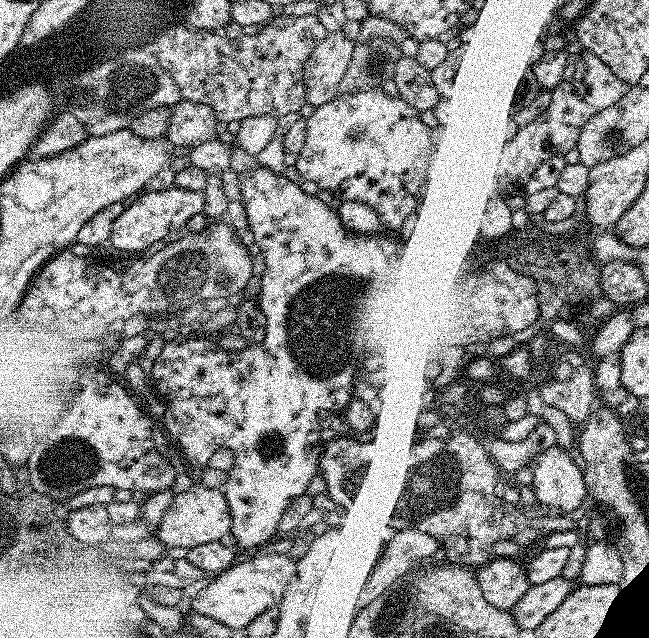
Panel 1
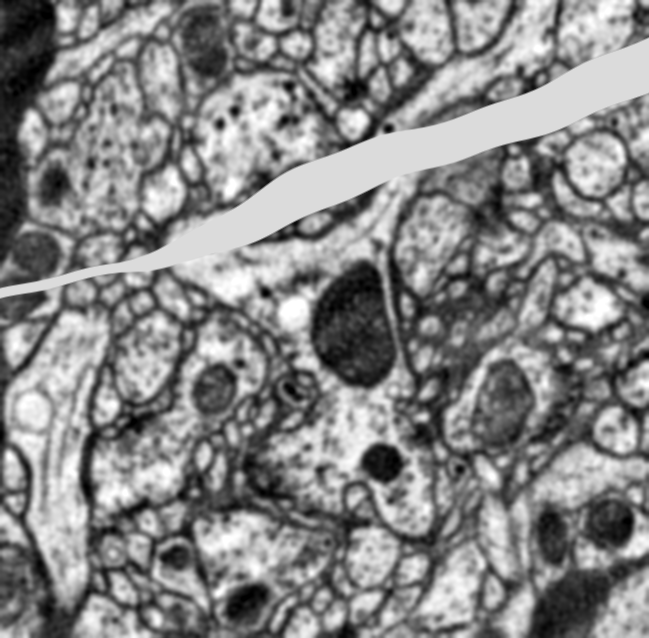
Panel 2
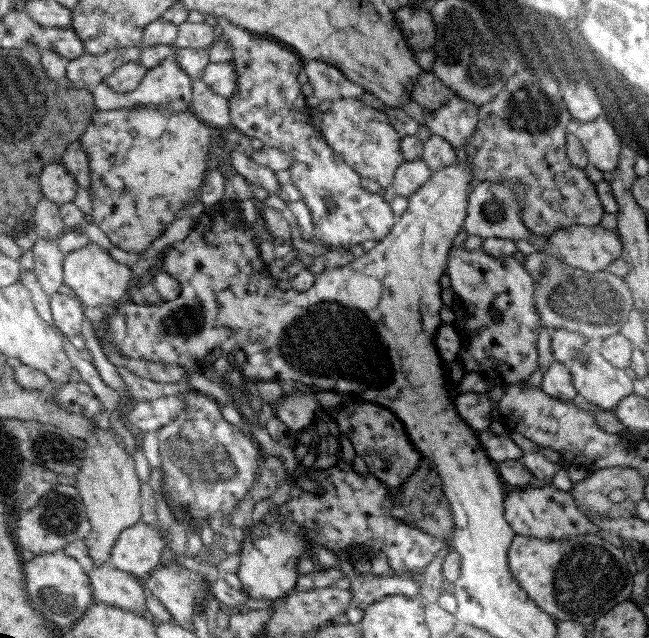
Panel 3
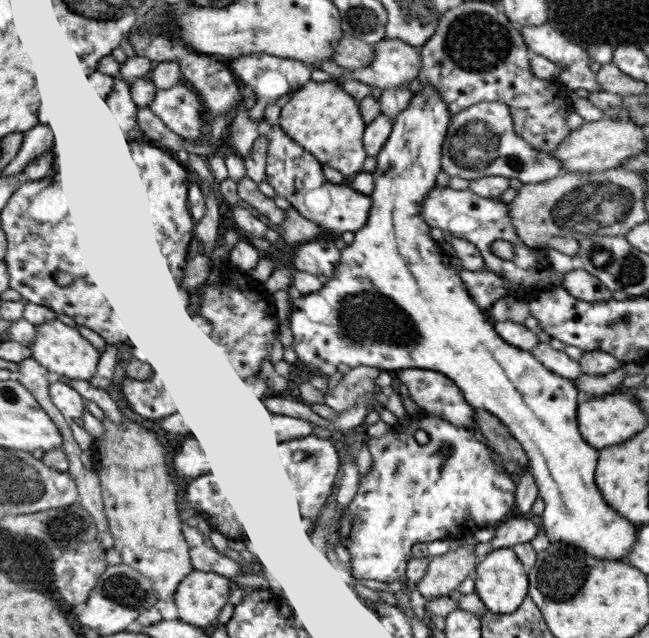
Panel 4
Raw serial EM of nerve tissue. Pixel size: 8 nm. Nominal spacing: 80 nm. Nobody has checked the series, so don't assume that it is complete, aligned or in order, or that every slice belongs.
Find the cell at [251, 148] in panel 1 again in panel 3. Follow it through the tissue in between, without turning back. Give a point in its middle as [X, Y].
[492, 211]

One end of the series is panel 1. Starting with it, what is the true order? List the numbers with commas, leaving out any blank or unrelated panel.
1, 2, 3, 4

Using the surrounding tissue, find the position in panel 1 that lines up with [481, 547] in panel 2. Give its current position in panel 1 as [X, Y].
[285, 577]

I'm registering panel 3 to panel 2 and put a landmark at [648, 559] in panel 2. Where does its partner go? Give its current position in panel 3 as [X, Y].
[11, 539]

